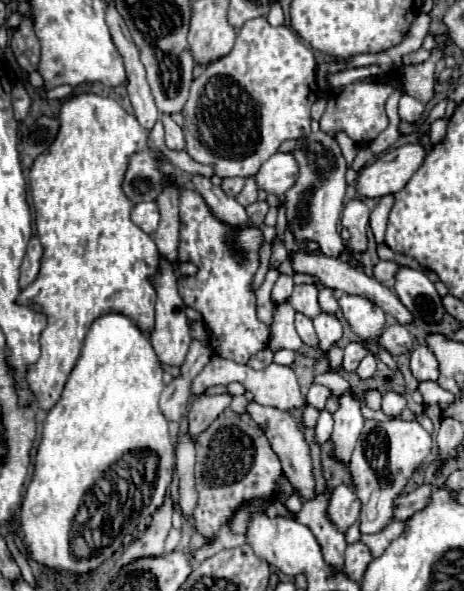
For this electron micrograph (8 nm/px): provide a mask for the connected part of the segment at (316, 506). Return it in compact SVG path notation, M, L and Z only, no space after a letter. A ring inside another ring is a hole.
M324 492L322 496L316 496L314 500L306 502L302 510L296 514L296 520L312 530L314 538L322 548L322 556L326 564L332 568L332 572L340 572L344 568L344 550L348 544L344 540L344 534L338 532L338 528L334 528L326 514L328 496L330 494Z

